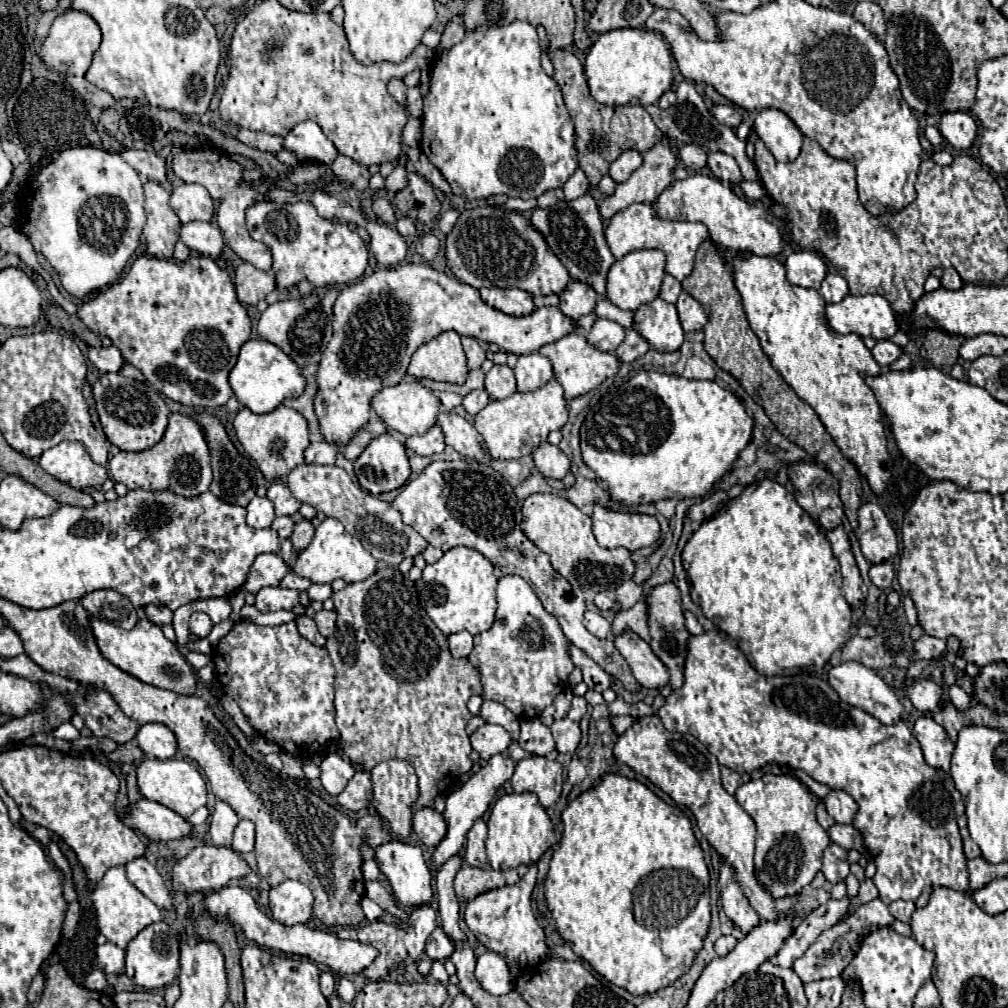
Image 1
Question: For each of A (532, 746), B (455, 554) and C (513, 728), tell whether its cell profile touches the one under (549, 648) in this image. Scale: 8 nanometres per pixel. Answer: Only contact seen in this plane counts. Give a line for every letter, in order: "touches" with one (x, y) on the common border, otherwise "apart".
A: touches (529, 718)
B: touches (495, 611)
C: touches (503, 705)

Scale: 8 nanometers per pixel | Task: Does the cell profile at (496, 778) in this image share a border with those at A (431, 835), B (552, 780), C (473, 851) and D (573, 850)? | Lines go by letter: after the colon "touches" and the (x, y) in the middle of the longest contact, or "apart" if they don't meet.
A: touches (445, 834)
B: touches (513, 772)
C: touches (468, 831)
D: apart

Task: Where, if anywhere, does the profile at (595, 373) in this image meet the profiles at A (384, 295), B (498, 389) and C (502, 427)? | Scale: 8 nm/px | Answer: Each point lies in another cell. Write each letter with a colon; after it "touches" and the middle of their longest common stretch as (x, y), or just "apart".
A: touches (556, 339)
B: apart
C: touches (563, 388)

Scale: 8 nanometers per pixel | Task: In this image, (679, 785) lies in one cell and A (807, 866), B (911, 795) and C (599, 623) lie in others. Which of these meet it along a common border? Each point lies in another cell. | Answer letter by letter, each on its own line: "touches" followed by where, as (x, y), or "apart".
A: touches (754, 847)
B: touches (691, 735)
C: apart

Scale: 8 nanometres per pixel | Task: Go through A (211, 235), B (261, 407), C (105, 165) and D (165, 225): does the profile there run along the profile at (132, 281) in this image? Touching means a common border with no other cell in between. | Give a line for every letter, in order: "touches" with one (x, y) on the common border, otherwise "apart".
A: touches (204, 255)
B: touches (233, 367)
C: touches (106, 285)
D: touches (158, 257)

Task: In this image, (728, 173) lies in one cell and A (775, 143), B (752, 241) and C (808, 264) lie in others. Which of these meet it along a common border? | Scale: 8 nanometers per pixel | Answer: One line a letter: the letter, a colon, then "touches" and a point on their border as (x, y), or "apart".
A: apart
B: touches (720, 181)
C: apart

